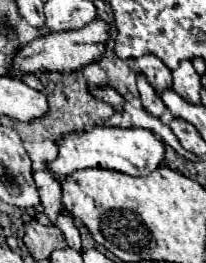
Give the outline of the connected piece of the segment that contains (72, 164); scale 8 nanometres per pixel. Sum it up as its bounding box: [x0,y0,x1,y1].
[47,126,165,180]

